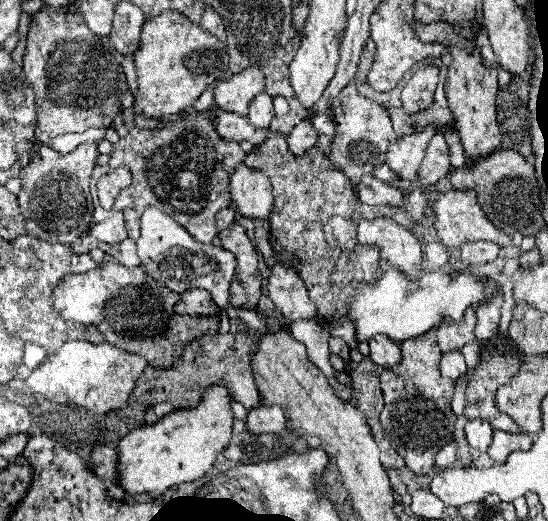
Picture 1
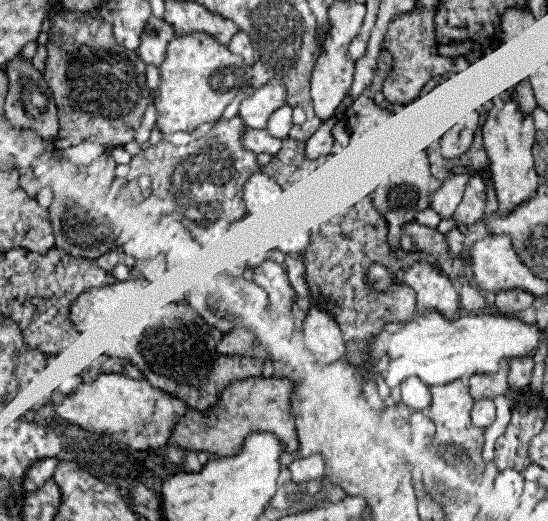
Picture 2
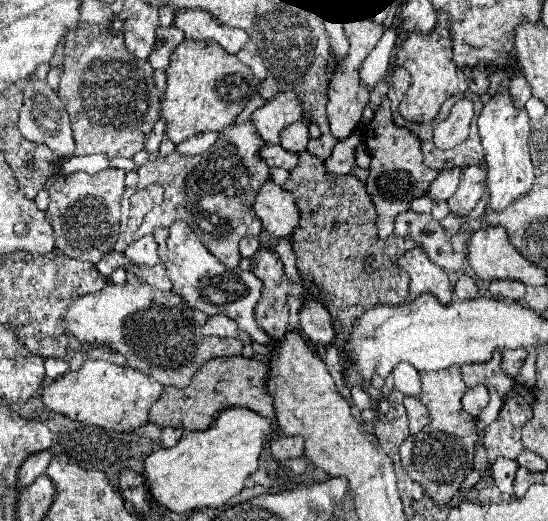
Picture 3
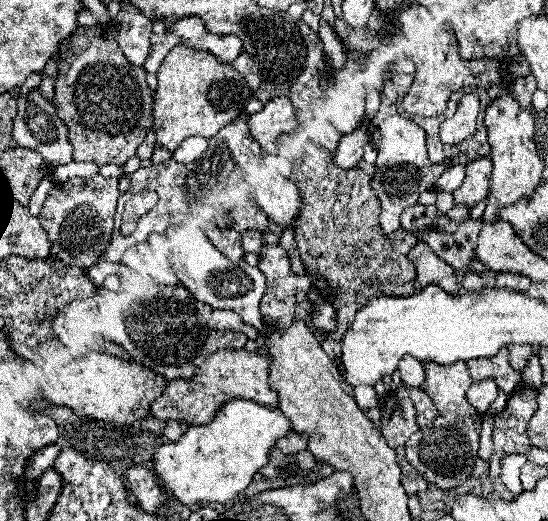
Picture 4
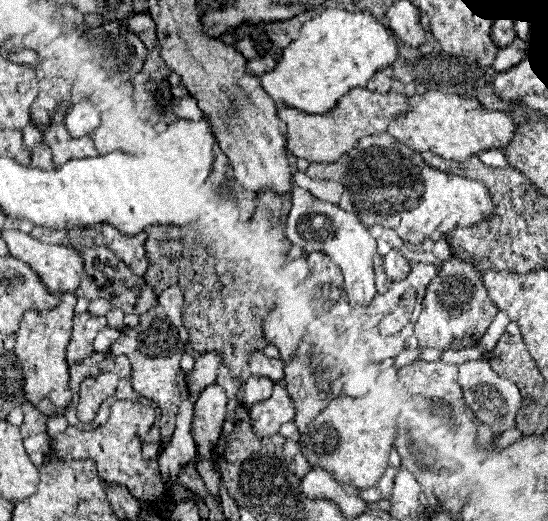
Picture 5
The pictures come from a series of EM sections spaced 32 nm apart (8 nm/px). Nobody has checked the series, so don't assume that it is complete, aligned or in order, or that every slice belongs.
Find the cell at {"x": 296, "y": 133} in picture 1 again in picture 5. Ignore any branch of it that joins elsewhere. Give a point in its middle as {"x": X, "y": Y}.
{"x": 205, "y": 367}

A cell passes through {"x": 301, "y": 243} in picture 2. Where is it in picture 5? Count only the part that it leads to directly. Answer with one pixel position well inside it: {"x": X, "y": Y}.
{"x": 283, "y": 323}

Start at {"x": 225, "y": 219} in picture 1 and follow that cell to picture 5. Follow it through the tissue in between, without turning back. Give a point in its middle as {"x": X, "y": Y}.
{"x": 295, "y": 269}

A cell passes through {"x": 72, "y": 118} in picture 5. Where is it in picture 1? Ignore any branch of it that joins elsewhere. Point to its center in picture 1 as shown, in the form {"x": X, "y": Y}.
{"x": 453, "y": 366}

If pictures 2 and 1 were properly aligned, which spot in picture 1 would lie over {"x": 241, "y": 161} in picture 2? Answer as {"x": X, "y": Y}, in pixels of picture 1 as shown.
{"x": 222, "y": 149}

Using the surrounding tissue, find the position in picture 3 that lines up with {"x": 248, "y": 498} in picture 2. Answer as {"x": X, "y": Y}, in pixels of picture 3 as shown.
{"x": 225, "y": 472}

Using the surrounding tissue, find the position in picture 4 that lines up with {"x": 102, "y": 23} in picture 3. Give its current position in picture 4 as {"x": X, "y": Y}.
{"x": 96, "y": 29}

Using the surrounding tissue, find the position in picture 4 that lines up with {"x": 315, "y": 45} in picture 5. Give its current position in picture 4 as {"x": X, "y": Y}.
{"x": 239, "y": 465}

